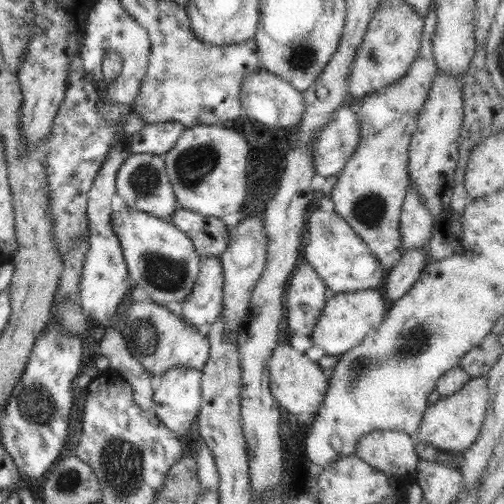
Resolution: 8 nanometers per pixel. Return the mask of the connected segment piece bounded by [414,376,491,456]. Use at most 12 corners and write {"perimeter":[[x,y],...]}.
{"perimeter":[[487,377],[424,411],[414,440],[459,456],[489,408]]}

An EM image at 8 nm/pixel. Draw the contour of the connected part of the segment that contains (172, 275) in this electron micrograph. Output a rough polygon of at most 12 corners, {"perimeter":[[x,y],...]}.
{"perimeter":[[111,212],[134,286],[156,304],[192,292],[202,258],[185,232]]}

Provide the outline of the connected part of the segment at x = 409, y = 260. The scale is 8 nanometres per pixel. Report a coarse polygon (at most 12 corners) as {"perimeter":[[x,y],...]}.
{"perimeter":[[425,248],[408,249],[384,276],[384,293],[395,302],[428,264]]}

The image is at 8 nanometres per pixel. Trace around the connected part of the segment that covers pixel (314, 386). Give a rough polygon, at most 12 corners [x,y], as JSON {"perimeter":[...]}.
{"perimeter":[[278,343],[271,395],[296,418],[315,415],[327,389],[316,361]]}

